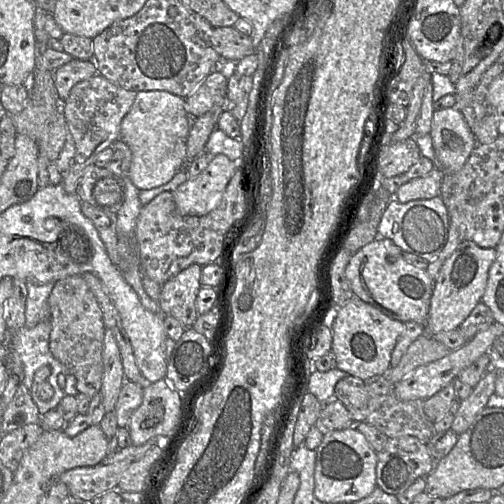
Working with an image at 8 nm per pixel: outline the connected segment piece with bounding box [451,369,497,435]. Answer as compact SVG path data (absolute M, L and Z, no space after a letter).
M489 369L473 388L472 393L465 400L460 401L451 426L458 435L466 431L475 417L486 407L490 396L495 393L496 378L497 371Z

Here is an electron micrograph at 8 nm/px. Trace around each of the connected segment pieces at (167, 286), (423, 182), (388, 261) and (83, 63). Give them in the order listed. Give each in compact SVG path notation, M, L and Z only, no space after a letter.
M192 264L162 285L158 300L162 315L169 315L176 318L185 328L193 326L198 317L196 298L202 287L201 273L202 266Z
M434 167L426 176L409 180L396 192L398 201L407 203L440 196L443 177L443 171Z
M374 239L353 253L346 266L345 276L356 297L392 319L423 324L426 333L433 280L425 269L407 262L403 250L391 239Z
M73 58L70 62L60 66L54 71L54 81L57 93L64 102L74 85L91 78L97 73L93 60L79 60Z

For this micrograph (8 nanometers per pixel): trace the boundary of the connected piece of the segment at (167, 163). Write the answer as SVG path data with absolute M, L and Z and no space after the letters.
M166 91L136 93L129 112L121 122L120 139L132 152L128 176L139 190L168 183L186 165L186 140L192 120L185 111L185 99Z

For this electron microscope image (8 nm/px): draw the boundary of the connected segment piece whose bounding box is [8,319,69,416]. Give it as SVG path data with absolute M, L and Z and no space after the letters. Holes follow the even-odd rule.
M46 319L33 328L23 327L8 335L10 354L19 357L24 370L23 383L30 391L41 416L55 408L66 395L60 388L57 378L60 373L69 373L67 368L55 359L49 350L50 332L50 321ZM43 366L51 368L47 382L52 386L54 395L49 401L38 398L37 387L39 383L34 382L36 371Z

